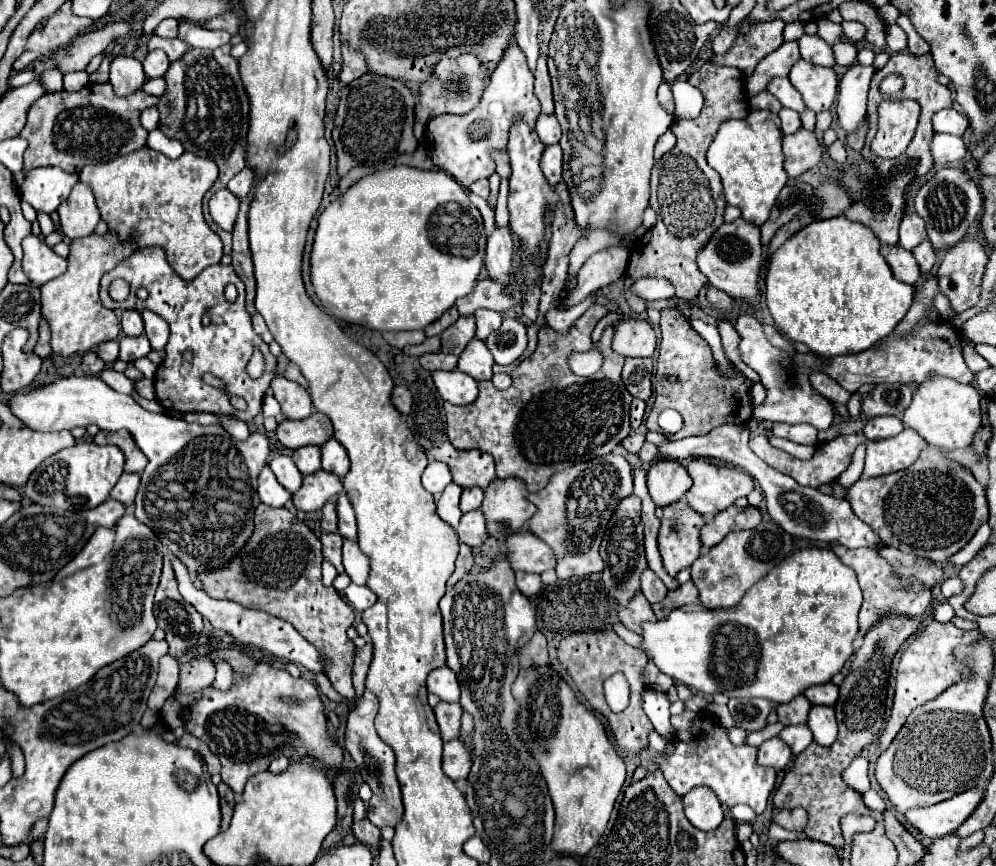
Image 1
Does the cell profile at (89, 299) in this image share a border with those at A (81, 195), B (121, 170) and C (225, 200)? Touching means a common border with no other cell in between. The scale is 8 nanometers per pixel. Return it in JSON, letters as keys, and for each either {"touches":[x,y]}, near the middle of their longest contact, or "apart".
{"A":{"touches":[83,236]},"B":{"touches":[122,241]},"C":"apart"}

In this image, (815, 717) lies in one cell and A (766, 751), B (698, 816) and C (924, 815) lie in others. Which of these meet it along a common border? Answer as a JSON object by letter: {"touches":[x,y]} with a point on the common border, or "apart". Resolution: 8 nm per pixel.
{"A":"apart","B":"apart","C":"apart"}

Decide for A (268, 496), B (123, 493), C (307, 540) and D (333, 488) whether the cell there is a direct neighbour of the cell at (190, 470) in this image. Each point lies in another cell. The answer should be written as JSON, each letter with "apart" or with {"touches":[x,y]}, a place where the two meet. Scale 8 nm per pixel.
{"A":{"touches":[257,483]},"B":{"touches":[137,490]},"C":{"touches":[238,551]},"D":"apart"}

